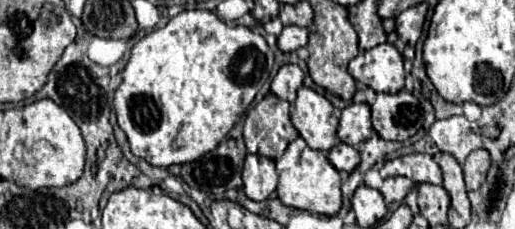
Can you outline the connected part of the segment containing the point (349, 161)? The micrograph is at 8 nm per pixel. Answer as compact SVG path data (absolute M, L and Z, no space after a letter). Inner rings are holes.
M347 143L335 145L335 147L327 153L327 159L331 161L331 165L333 165L337 171L347 171L347 173L351 173L351 171L359 165L359 153L357 153L357 149L353 149L353 147L347 145Z

